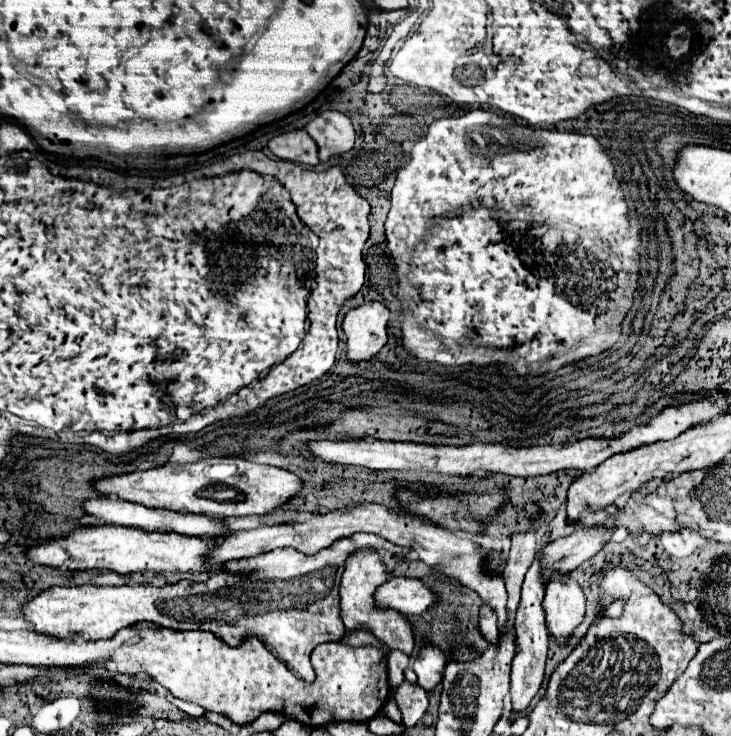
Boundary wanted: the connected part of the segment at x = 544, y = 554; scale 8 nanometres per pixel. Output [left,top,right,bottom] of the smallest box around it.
[541,528,611,584]

